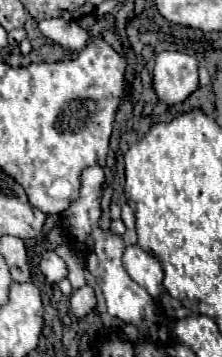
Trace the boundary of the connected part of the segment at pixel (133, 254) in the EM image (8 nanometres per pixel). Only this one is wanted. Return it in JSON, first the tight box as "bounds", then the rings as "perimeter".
{"bounds":[123,246,163,300],"perimeter":[[[127,246],[123,254],[123,266],[127,274],[143,286],[155,300],[163,292],[163,268],[159,260],[147,252],[143,252],[139,246]]]}

